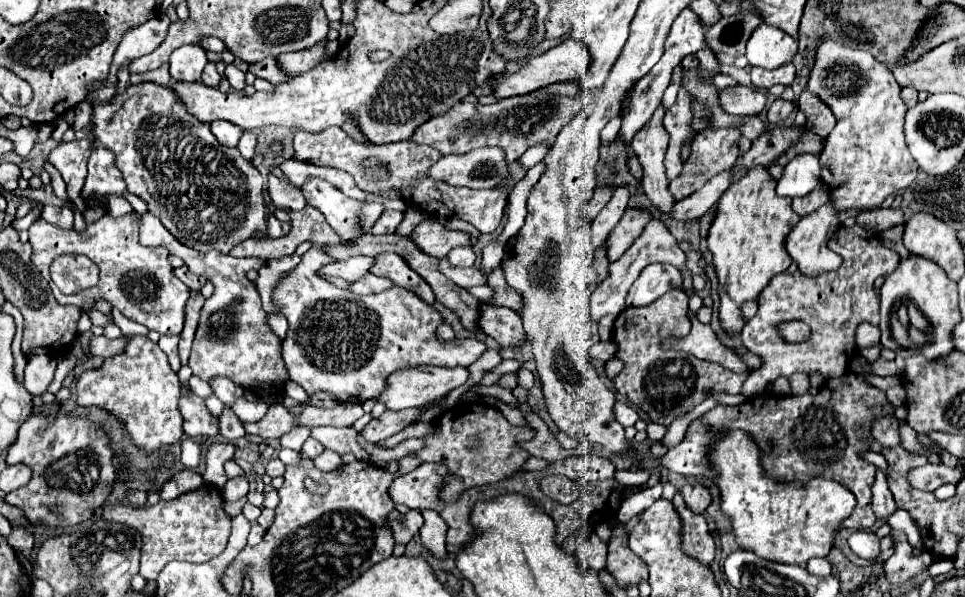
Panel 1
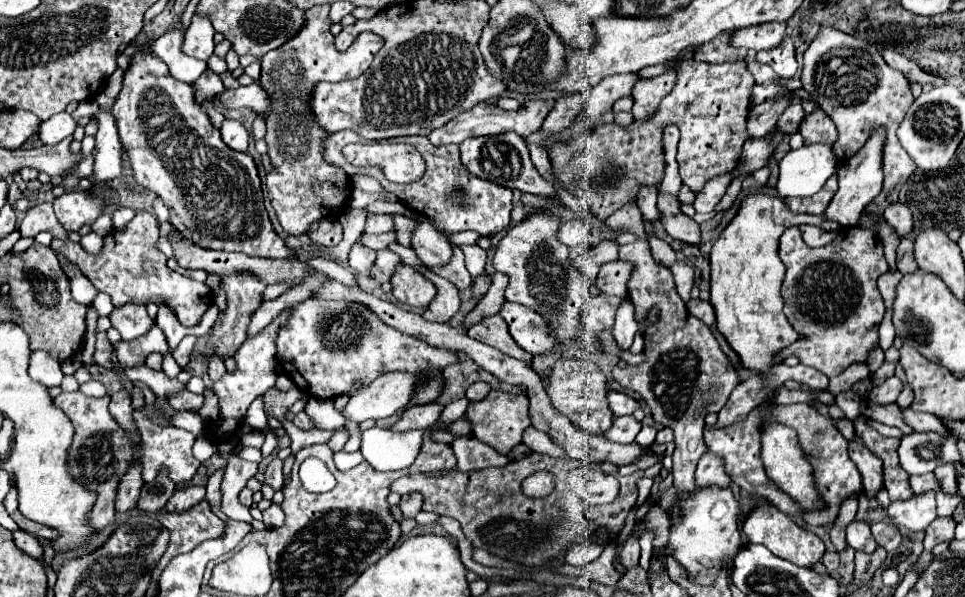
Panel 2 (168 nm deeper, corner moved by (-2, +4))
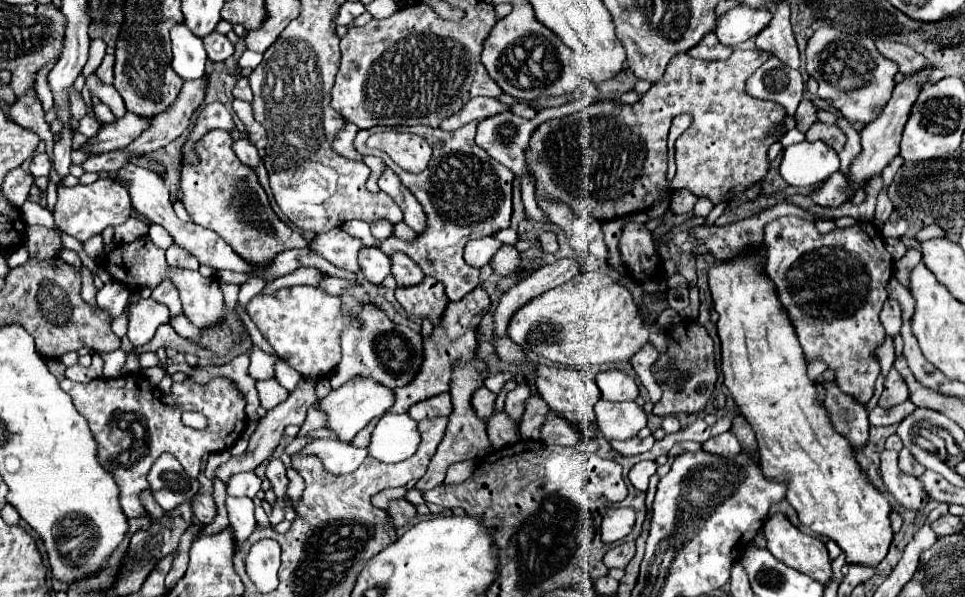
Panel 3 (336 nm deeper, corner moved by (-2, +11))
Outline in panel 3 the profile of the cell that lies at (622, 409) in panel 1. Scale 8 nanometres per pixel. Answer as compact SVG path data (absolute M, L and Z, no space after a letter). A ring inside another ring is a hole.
M618 369L600 371L596 375L596 383L600 387L602 399L606 401L634 401L638 397L638 387L634 379Z

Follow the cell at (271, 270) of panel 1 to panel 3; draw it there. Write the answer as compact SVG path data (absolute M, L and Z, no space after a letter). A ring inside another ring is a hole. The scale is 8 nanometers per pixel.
M142 373L118 375L114 379L94 379L90 383L64 379L60 387L72 397L74 407L88 421L90 431L98 441L98 459L114 473L114 479L120 485L120 505L128 517L148 515L140 501L140 493L150 489L148 471L158 455L174 455L190 477L198 477L202 455L230 449L242 437L246 427L246 401L236 391L234 381L226 377L216 377L206 385L200 385L192 375L188 375L184 381L174 383L170 393L162 393ZM184 411L204 413L208 417L208 427L202 431L186 427L180 421Z

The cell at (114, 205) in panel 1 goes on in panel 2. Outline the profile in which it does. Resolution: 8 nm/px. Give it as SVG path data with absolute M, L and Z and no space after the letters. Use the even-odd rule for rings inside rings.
M116 208L112 212L112 222L116 228L124 228L134 218L134 214L136 214L136 210L132 210L132 208Z

